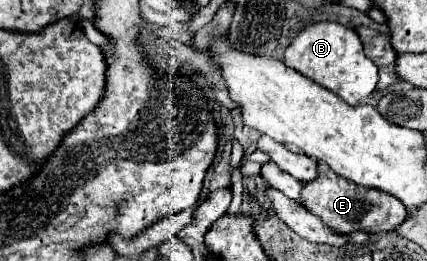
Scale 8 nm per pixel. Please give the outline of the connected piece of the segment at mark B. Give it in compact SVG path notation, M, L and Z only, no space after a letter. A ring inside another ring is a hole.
M322 21L302 29L284 51L284 63L294 71L304 73L314 83L336 93L348 105L358 105L376 89L378 83L378 69L364 55L358 33L336 21Z

